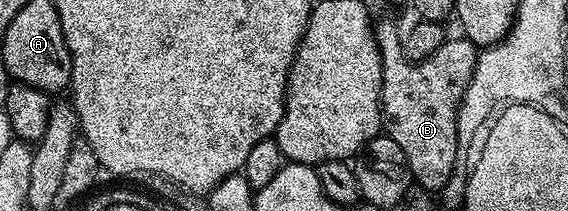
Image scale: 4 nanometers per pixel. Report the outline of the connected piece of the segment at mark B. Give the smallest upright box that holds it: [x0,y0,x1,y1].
[374,20,479,193]

